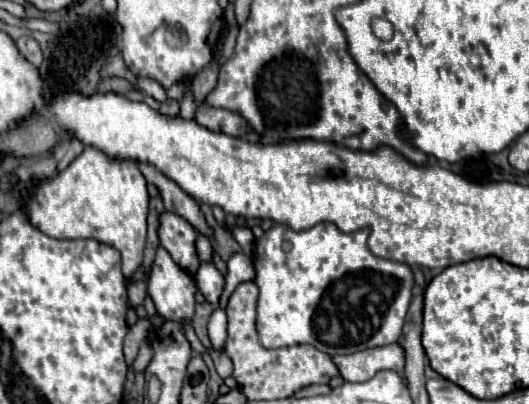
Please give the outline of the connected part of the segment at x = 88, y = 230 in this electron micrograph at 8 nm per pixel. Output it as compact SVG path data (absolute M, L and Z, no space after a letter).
M87 146L63 172L41 180L29 194L23 212L31 226L51 238L95 238L121 252L125 282L141 266L147 236L147 182L135 162L111 162L103 150Z

